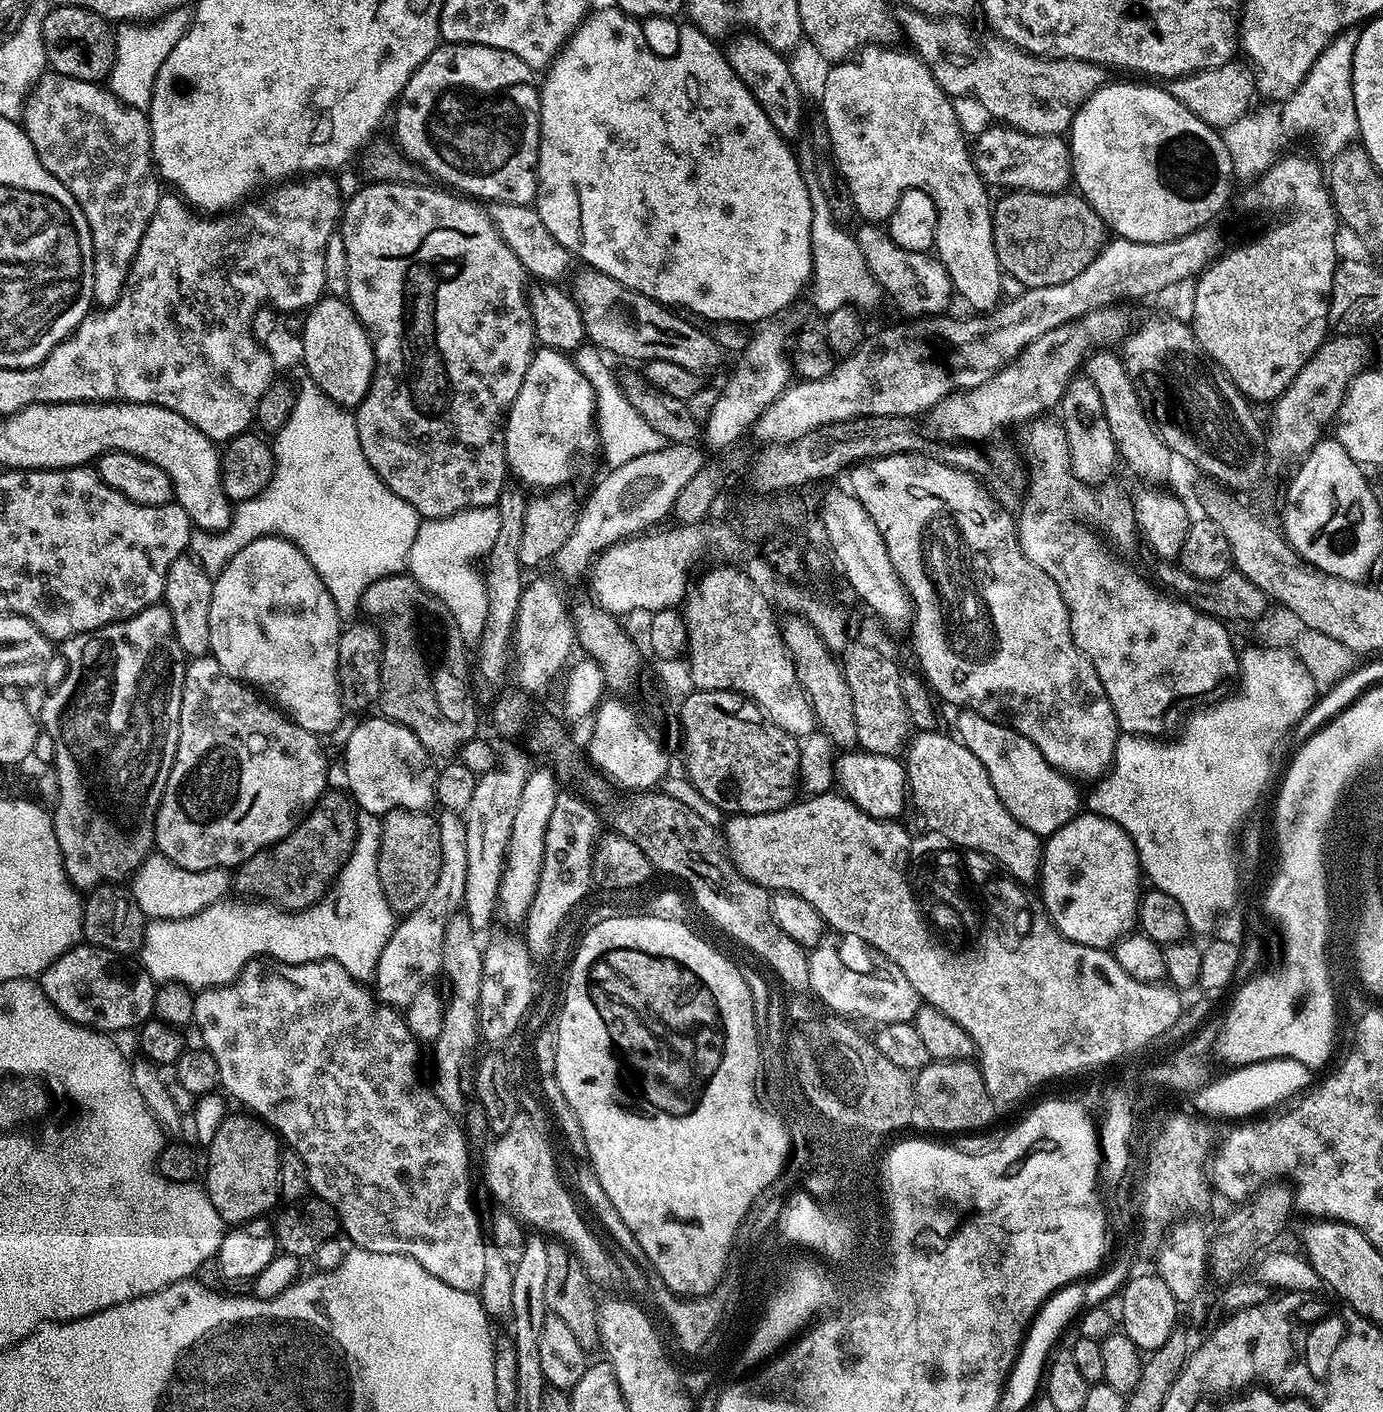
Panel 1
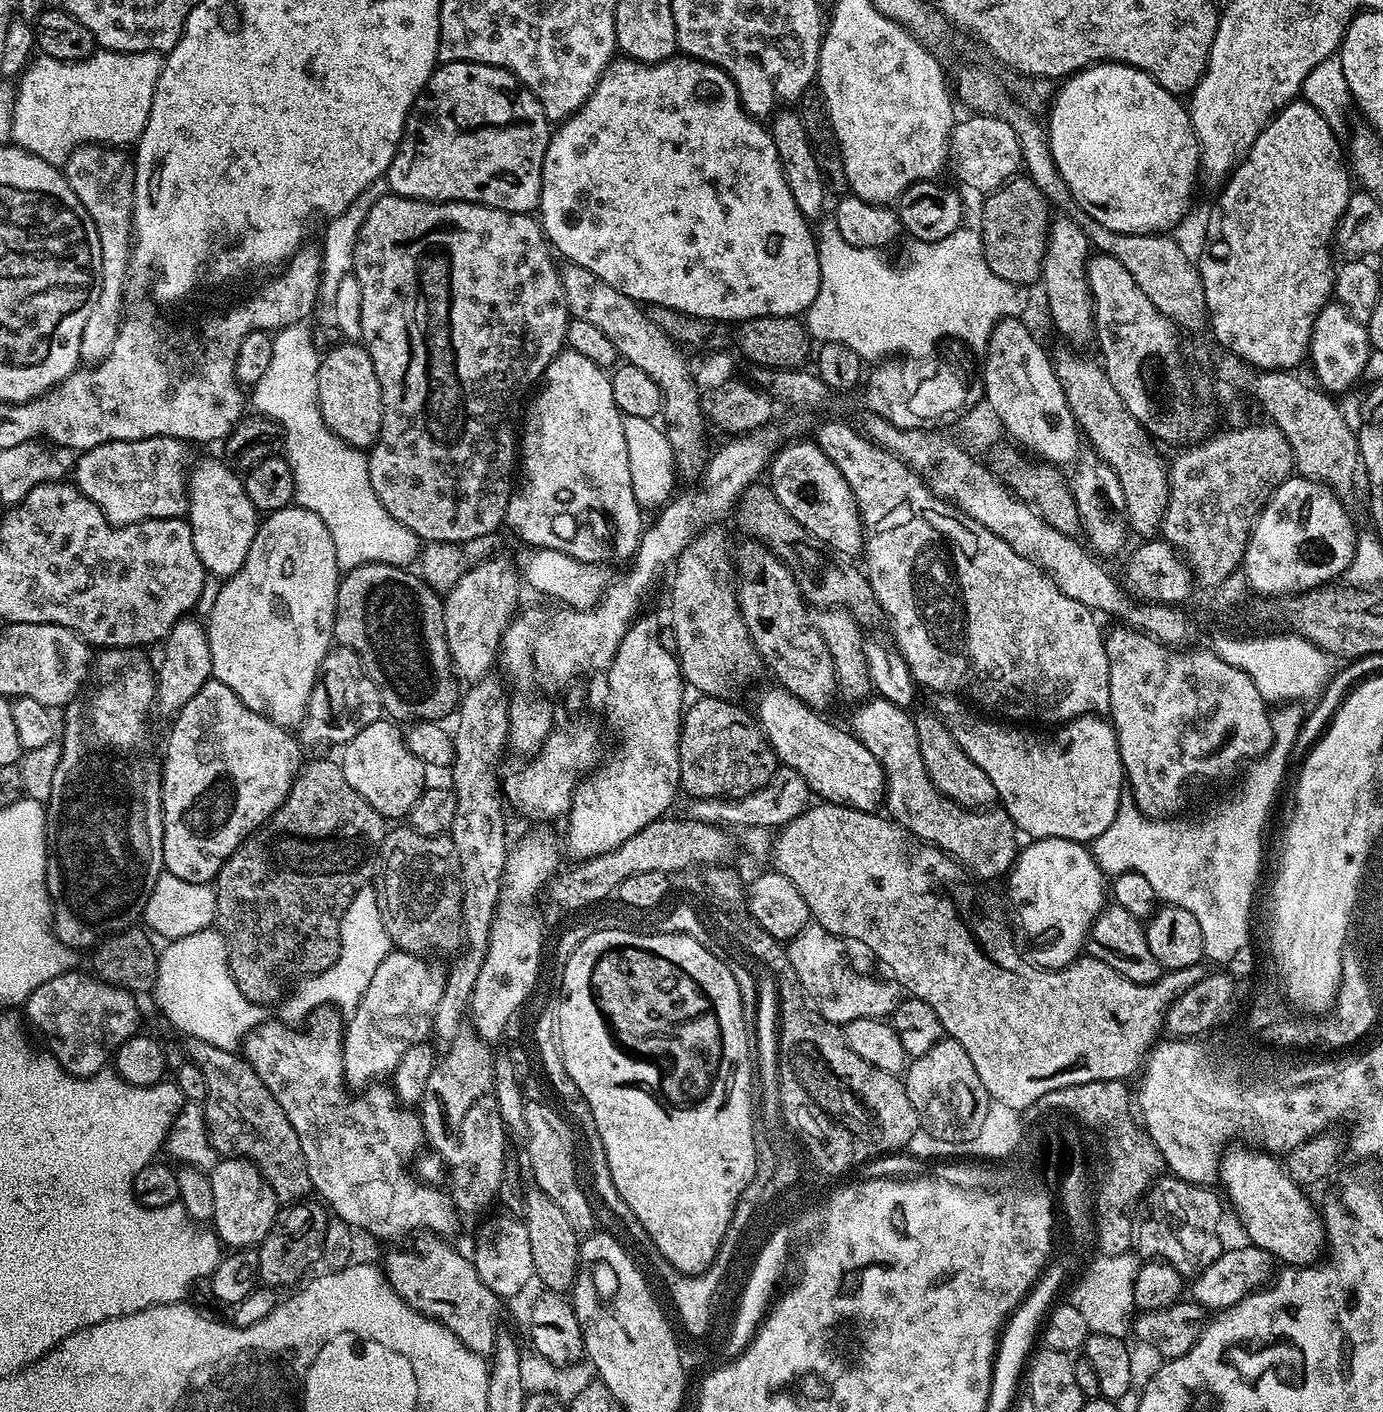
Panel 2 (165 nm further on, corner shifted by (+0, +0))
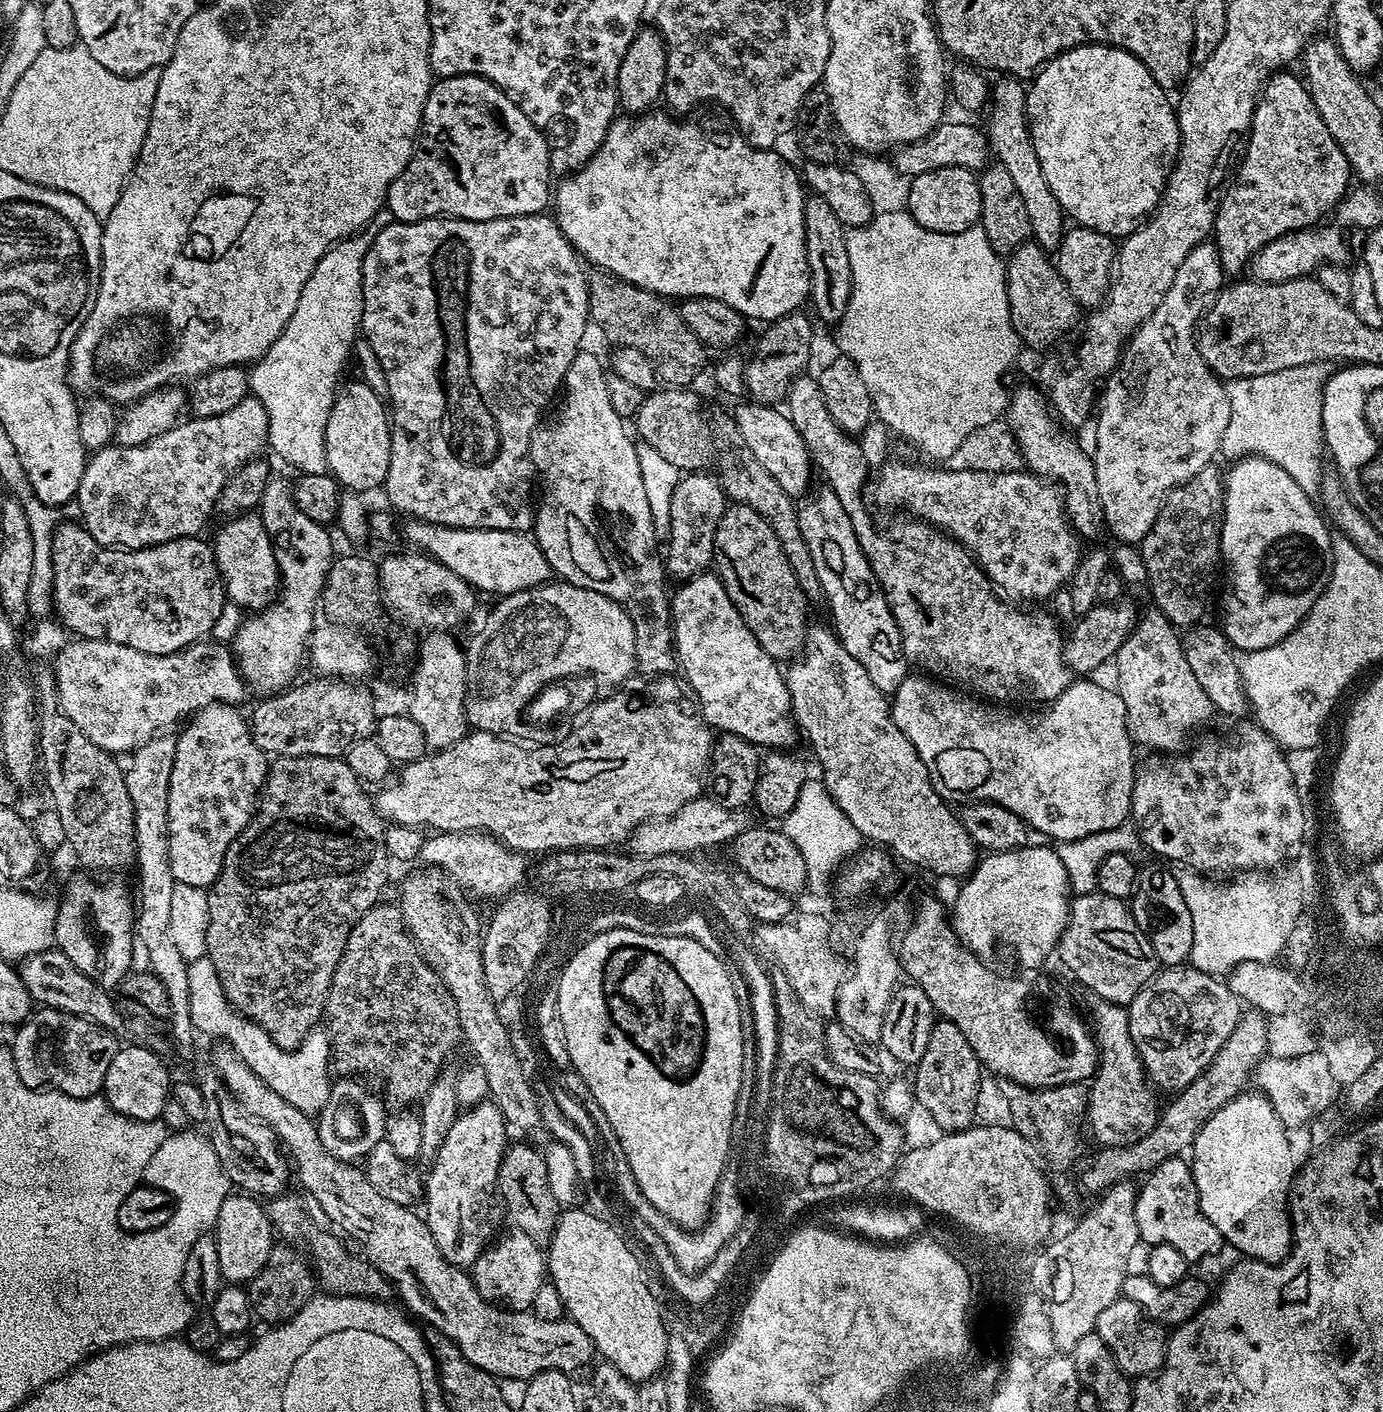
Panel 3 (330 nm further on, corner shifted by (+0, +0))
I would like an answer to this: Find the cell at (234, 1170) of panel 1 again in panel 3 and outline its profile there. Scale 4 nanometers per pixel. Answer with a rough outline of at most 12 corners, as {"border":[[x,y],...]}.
{"border":[[222,1202],[214,1227],[220,1279],[253,1280],[274,1247],[266,1208]]}

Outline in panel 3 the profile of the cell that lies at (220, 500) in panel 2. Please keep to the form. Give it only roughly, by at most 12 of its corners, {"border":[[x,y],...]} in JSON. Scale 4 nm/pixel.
{"border":[[259,515],[223,521],[210,547],[227,599],[277,599],[280,571]]}

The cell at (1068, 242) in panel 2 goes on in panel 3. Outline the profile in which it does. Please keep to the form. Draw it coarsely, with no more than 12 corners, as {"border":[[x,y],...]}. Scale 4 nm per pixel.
{"border":[[992,80],[986,135],[1031,239],[1059,248],[1066,217],[1028,129],[1025,81]]}

